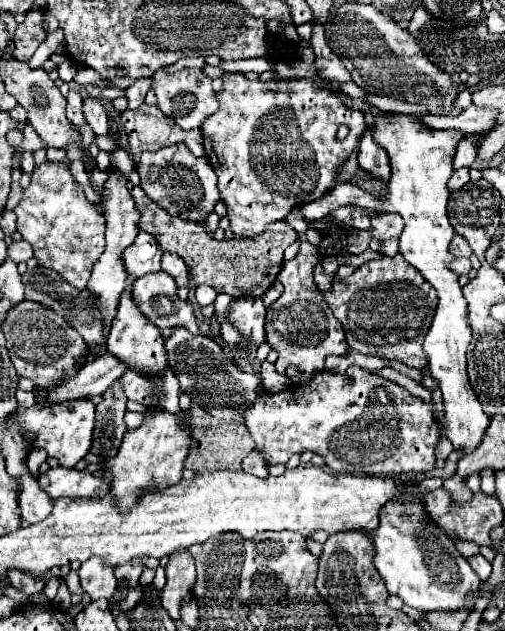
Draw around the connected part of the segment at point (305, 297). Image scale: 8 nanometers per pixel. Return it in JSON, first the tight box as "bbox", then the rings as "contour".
{"bbox":[265,210,347,374],"contour":[[[291,210],[287,214],[287,224],[291,224],[291,228],[295,228],[295,232],[299,234],[299,242],[301,248],[297,252],[297,256],[289,262],[283,264],[277,280],[285,282],[285,292],[281,294],[281,298],[267,310],[267,322],[265,322],[265,336],[267,342],[273,350],[279,352],[279,360],[275,362],[275,368],[279,374],[285,374],[285,370],[293,364],[297,366],[301,372],[307,374],[317,374],[323,370],[323,362],[329,354],[345,354],[347,342],[345,342],[345,332],[343,326],[339,324],[339,320],[333,316],[329,304],[325,302],[323,294],[319,292],[319,288],[315,288],[313,282],[313,266],[315,262],[321,258],[317,246],[307,242],[307,220],[299,214],[299,210]]]}

